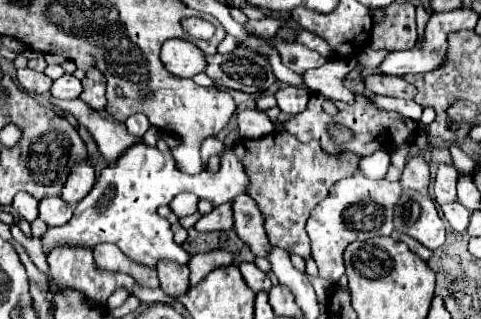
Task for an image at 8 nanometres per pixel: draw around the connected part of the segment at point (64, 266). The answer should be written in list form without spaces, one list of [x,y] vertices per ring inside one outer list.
[[[54,249],[48,255],[48,275],[52,277],[52,283],[56,283],[58,289],[76,287],[76,289],[82,289],[84,293],[88,293],[90,297],[98,297],[104,303],[112,295],[112,291],[118,289],[118,287],[126,287],[142,303],[170,301],[162,289],[144,289],[130,275],[120,275],[120,273],[112,273],[112,271],[106,271],[106,269],[100,269],[96,265],[96,261],[94,261],[94,255],[88,249]]]

